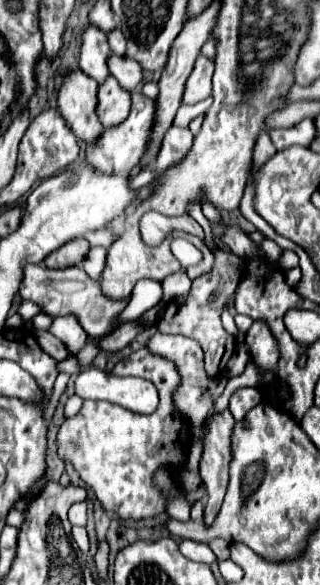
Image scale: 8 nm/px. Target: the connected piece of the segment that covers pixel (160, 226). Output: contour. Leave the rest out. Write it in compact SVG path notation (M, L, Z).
M149 212L139 223L143 241L150 246L159 245L173 230L185 230L203 238L203 228L191 216L165 217L160 213Z

